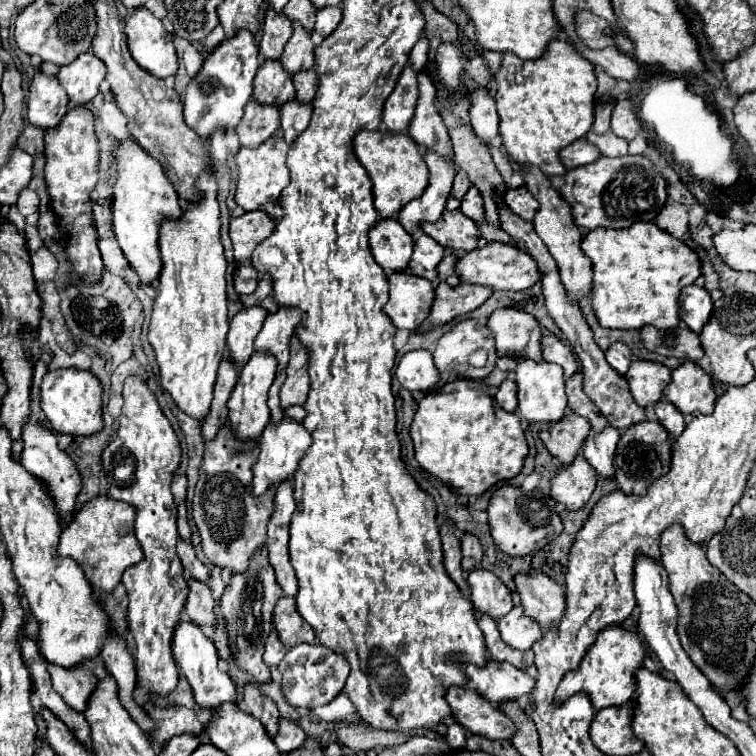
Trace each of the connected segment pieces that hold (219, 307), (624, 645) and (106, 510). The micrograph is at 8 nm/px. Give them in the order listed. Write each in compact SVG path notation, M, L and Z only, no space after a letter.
M203 172L197 180L203 198L199 204L189 204L179 220L163 222L159 244L163 270L159 290L153 302L149 324L149 342L157 354L161 388L171 394L175 406L191 418L203 422L213 400L215 374L225 358L227 322L227 292L225 292L225 254L219 240L219 204L215 176Z
M607 626L605 630L599 632L595 644L583 656L579 668L565 674L565 678L557 688L555 698L561 702L577 692L587 692L597 710L607 706L627 704L637 690L635 672L643 666L645 656L647 656L647 646L637 632L629 632L623 626Z
M97 496L97 498L89 500L75 514L75 518L71 520L69 526L63 528L57 552L59 552L59 556L73 558L83 568L85 578L91 582L91 586L93 586L95 592L113 592L115 586L121 582L121 576L123 576L125 568L143 560L143 550L139 546L139 540L135 538L135 526L133 526L133 522L135 522L135 508L133 506L127 506L125 502L113 500L109 496Z

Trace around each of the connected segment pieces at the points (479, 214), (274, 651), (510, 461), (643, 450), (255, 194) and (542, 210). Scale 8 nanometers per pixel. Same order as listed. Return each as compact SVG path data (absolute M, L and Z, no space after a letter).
M475 186L469 188L467 196L463 198L461 202L461 212L465 216L469 216L471 220L475 220L477 224L481 224L485 220L485 210L483 210L483 198L481 198L481 192L475 190Z
M273 628L267 642L265 642L265 654L263 654L263 660L267 662L267 666L277 666L281 660L283 660L283 654L287 652L287 648L281 644L279 636L277 636L277 630Z
M507 378L495 394L495 400L503 410L493 406L493 398L489 396L485 382L457 380L445 386L449 386L449 392L443 388L427 394L419 402L411 424L415 458L421 468L445 482L457 494L481 496L497 482L517 476L527 456L527 440L521 430L521 418L515 413L515 380Z
M639 422L621 432L621 440L615 452L615 480L625 494L641 494L645 488L663 476L671 464L671 442L667 430L659 422Z
M273 136L271 140L265 140L257 148L241 148L237 154L237 170L239 170L239 180L237 180L237 192L235 192L235 202L245 208L245 210L263 210L271 214L271 218L279 220L281 218L281 206L279 206L279 194L281 190L289 184L289 168L285 164L287 158L287 142L283 138Z
M523 166L525 172L525 186L527 190L531 190L533 198L539 202L539 210L535 214L533 226L539 234L539 238L545 242L545 246L549 248L551 256L557 262L559 274L561 274L561 284L569 296L571 302L579 304L581 298L591 296L591 288L593 288L593 268L591 268L591 258L587 258L581 250L581 232L575 226L573 218L571 218L571 206L569 202L551 186L549 178L537 168L537 166Z

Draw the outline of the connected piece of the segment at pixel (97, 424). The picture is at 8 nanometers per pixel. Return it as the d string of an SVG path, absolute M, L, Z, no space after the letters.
M65 368L51 370L45 374L41 384L41 408L55 428L61 434L71 436L91 436L97 430L103 430L103 386L99 378L89 370Z

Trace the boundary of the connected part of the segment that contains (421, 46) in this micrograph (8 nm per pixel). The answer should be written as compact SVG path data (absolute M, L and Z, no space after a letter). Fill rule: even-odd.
M421 38L421 40L415 44L415 48L411 50L411 54L409 54L409 64L411 64L417 72L425 68L427 50L429 50L429 42L427 42L427 38Z

